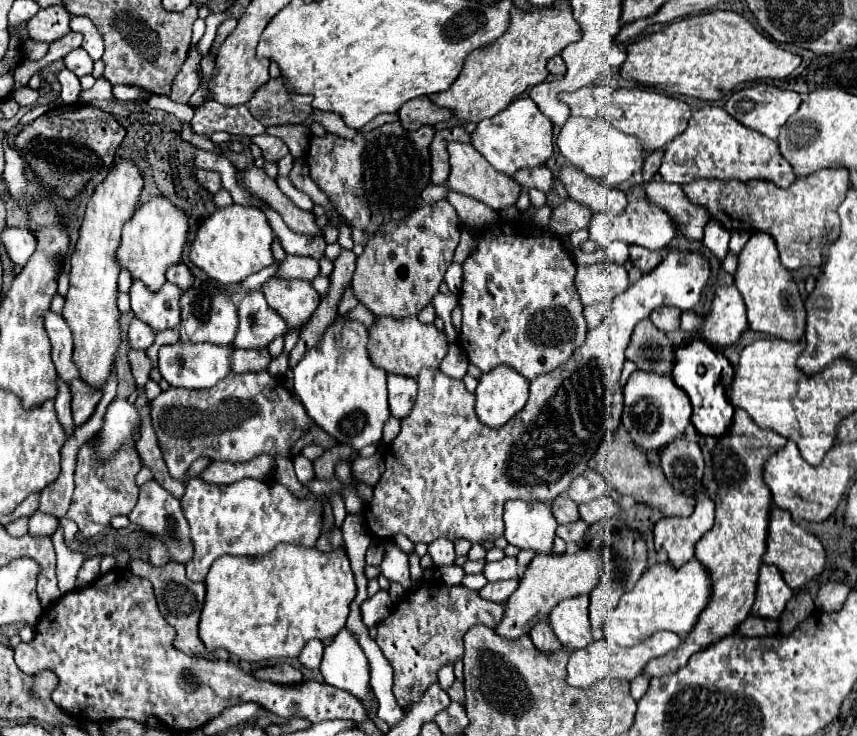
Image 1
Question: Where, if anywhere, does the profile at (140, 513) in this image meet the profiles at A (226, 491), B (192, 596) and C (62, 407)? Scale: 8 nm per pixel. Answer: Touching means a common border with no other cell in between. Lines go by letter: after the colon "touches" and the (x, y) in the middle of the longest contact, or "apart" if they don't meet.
A: touches (189, 530)
B: touches (177, 561)
C: apart

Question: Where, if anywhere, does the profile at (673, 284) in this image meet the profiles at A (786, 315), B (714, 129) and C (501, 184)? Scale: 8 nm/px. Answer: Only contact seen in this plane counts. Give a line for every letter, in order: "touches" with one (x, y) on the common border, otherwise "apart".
A: apart
B: apart
C: apart

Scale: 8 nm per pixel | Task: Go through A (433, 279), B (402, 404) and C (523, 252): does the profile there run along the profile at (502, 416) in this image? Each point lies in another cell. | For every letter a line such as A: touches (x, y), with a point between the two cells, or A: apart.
A: apart
B: apart
C: touches (511, 369)

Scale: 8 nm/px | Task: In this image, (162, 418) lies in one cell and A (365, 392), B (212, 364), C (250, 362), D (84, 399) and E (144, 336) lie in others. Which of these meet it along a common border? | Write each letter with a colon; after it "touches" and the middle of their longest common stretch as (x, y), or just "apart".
A: touches (303, 408)
B: touches (203, 388)
C: touches (248, 371)
D: apart
E: apart

